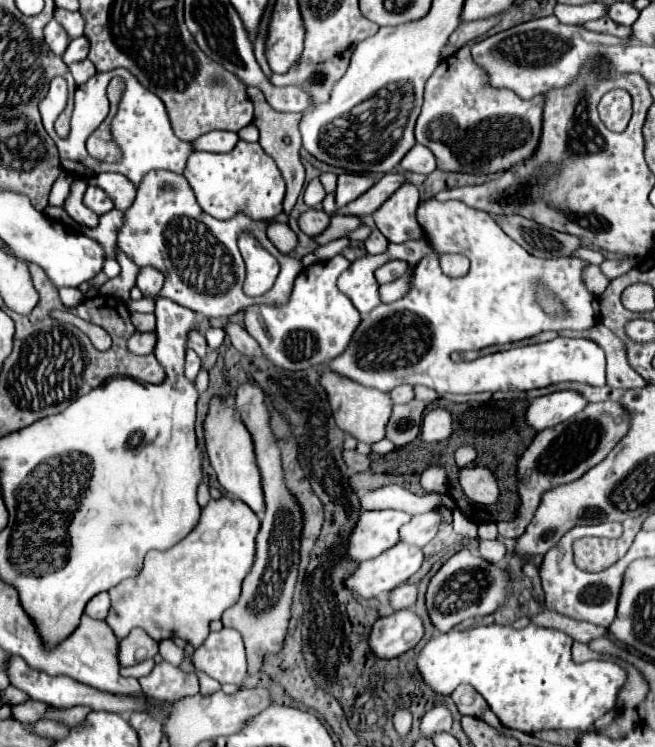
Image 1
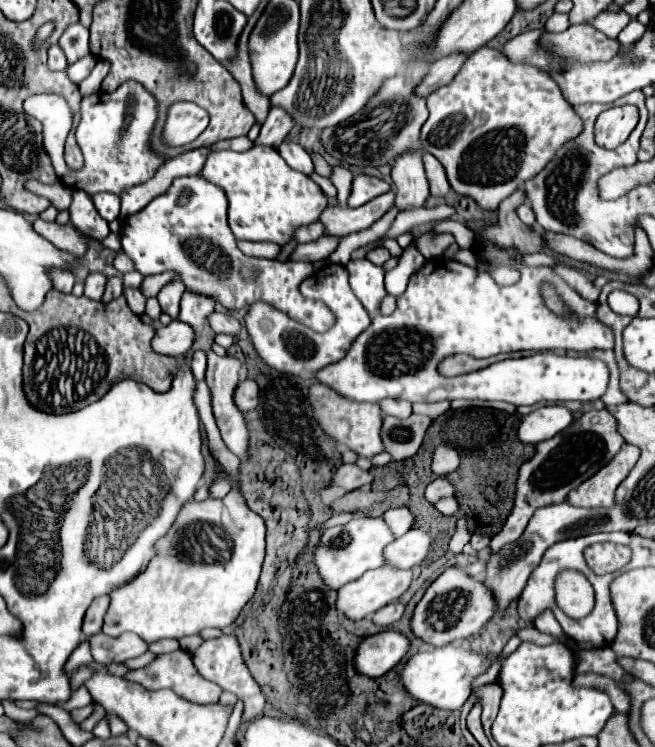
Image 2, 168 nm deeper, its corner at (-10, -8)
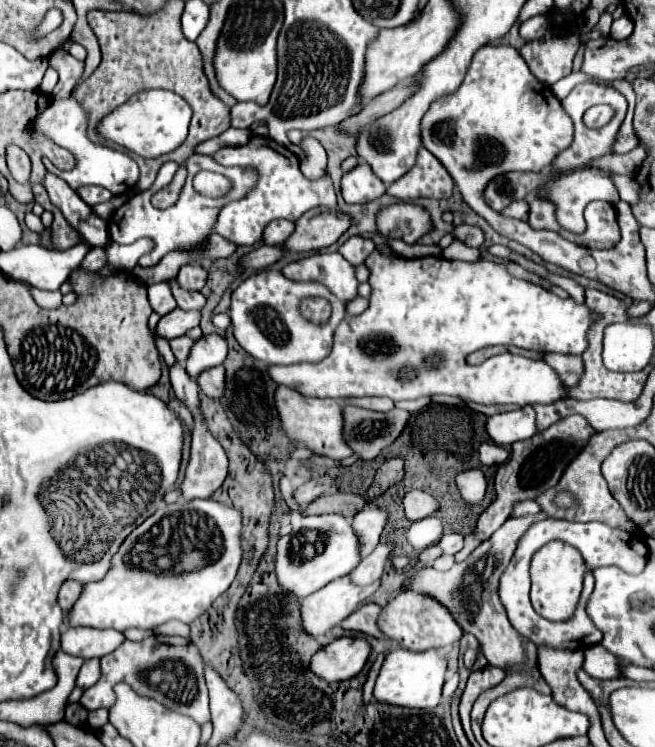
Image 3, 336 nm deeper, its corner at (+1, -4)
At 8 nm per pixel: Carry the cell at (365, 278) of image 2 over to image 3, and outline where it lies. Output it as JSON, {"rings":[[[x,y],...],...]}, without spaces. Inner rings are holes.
{"rings":[[[315,253],[283,267],[283,275],[293,281],[319,281],[341,301],[357,297],[353,265],[341,253]]]}

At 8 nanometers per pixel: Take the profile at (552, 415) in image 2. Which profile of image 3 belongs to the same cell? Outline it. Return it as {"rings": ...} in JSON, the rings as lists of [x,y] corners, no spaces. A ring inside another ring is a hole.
{"rings":[[[531,405],[511,411],[511,413],[499,413],[487,417],[485,423],[487,435],[497,445],[511,445],[515,441],[523,441],[535,435],[535,410]]]}

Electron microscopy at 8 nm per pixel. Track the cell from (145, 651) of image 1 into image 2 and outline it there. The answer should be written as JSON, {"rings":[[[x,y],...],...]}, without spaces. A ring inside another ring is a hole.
{"rings":[[[100,633],[100,635],[92,635],[88,639],[90,639],[90,647],[92,647],[92,657],[104,665],[124,663],[124,661],[140,657],[142,653],[148,651],[148,643],[144,643],[144,639],[140,639],[138,635],[132,635],[132,633],[124,633],[118,639]]]}

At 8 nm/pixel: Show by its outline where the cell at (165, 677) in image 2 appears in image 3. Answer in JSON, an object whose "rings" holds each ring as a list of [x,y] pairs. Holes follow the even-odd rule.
{"rings":[[[155,635],[147,637],[143,641],[127,641],[117,647],[111,655],[101,657],[101,677],[95,685],[83,691],[81,705],[87,711],[105,707],[109,709],[115,703],[113,687],[117,683],[127,683],[137,695],[157,699],[157,703],[163,703],[165,707],[193,717],[199,725],[205,725],[211,721],[209,711],[209,693],[205,685],[205,667],[199,655],[197,645],[191,639],[185,637],[169,637],[169,635]],[[187,677],[187,685],[185,685]]]}

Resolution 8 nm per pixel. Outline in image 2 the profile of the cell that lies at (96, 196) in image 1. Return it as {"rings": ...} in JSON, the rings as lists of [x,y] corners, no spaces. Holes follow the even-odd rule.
{"rings":[[[96,193],[92,197],[98,213],[106,219],[106,221],[114,221],[118,219],[120,213],[120,197],[116,193]]]}

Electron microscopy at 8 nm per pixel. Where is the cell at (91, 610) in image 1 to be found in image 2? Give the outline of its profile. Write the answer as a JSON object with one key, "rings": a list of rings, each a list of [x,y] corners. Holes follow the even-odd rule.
{"rings":[[[98,597],[90,609],[86,611],[86,617],[84,617],[84,625],[82,625],[82,631],[86,637],[92,637],[96,633],[102,631],[102,625],[104,625],[104,615],[108,611],[108,603],[110,603],[110,597]]]}

